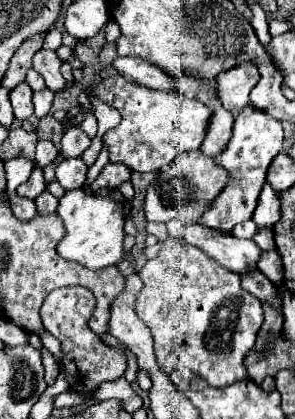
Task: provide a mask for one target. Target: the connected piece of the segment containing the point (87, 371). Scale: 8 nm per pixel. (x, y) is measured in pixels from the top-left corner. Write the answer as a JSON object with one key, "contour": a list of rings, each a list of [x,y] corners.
{"contour":[[[64,287],[64,289],[52,291],[40,309],[40,315],[48,333],[52,333],[56,339],[62,341],[64,367],[68,373],[68,381],[70,381],[70,387],[78,393],[94,391],[100,383],[114,381],[126,371],[126,357],[118,349],[102,343],[102,339],[88,325],[94,305],[96,305],[96,299],[92,297],[88,289]]]}

